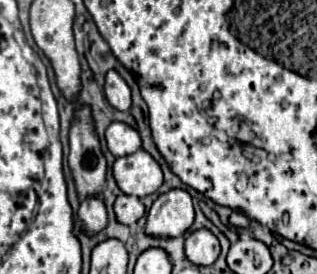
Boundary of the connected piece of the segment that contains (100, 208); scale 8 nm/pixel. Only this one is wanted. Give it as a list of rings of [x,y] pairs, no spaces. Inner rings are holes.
[[[90,195],[86,197],[82,203],[80,203],[80,209],[78,209],[78,217],[84,225],[86,231],[90,233],[98,233],[106,227],[106,203],[102,199],[102,195]]]

